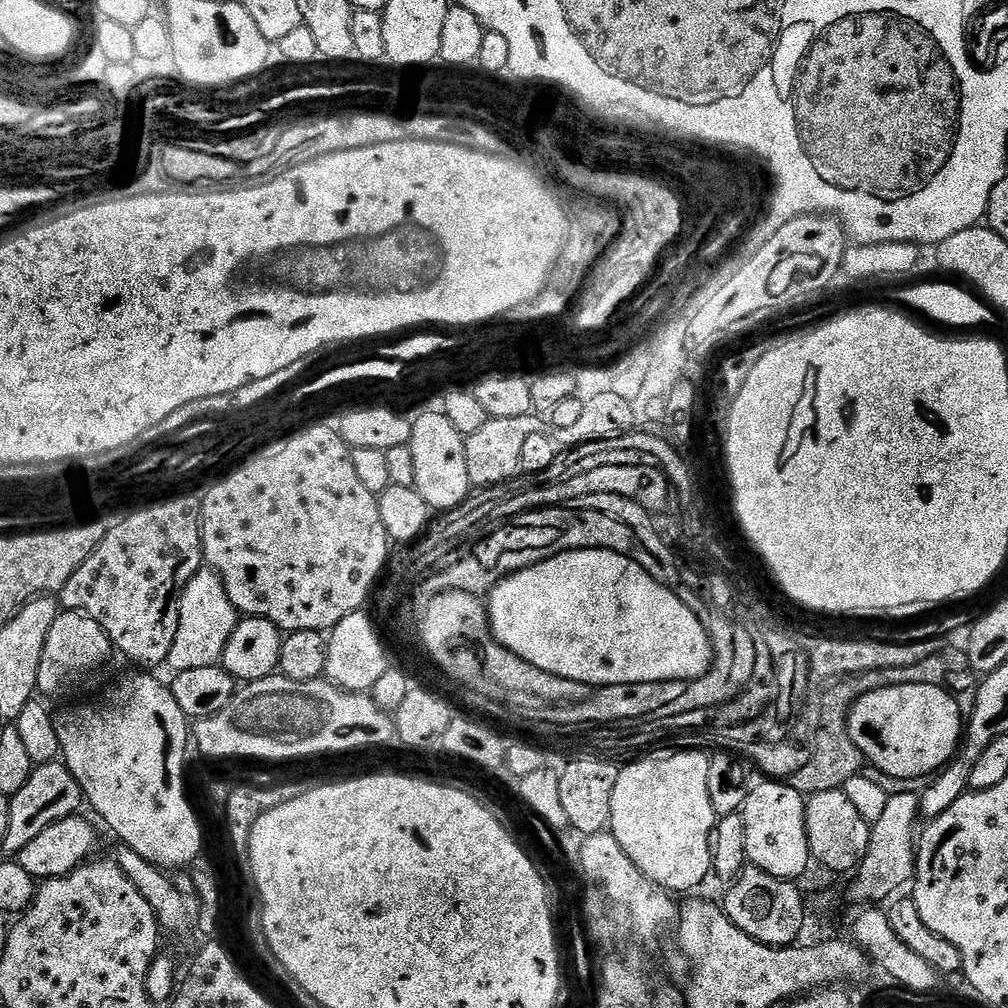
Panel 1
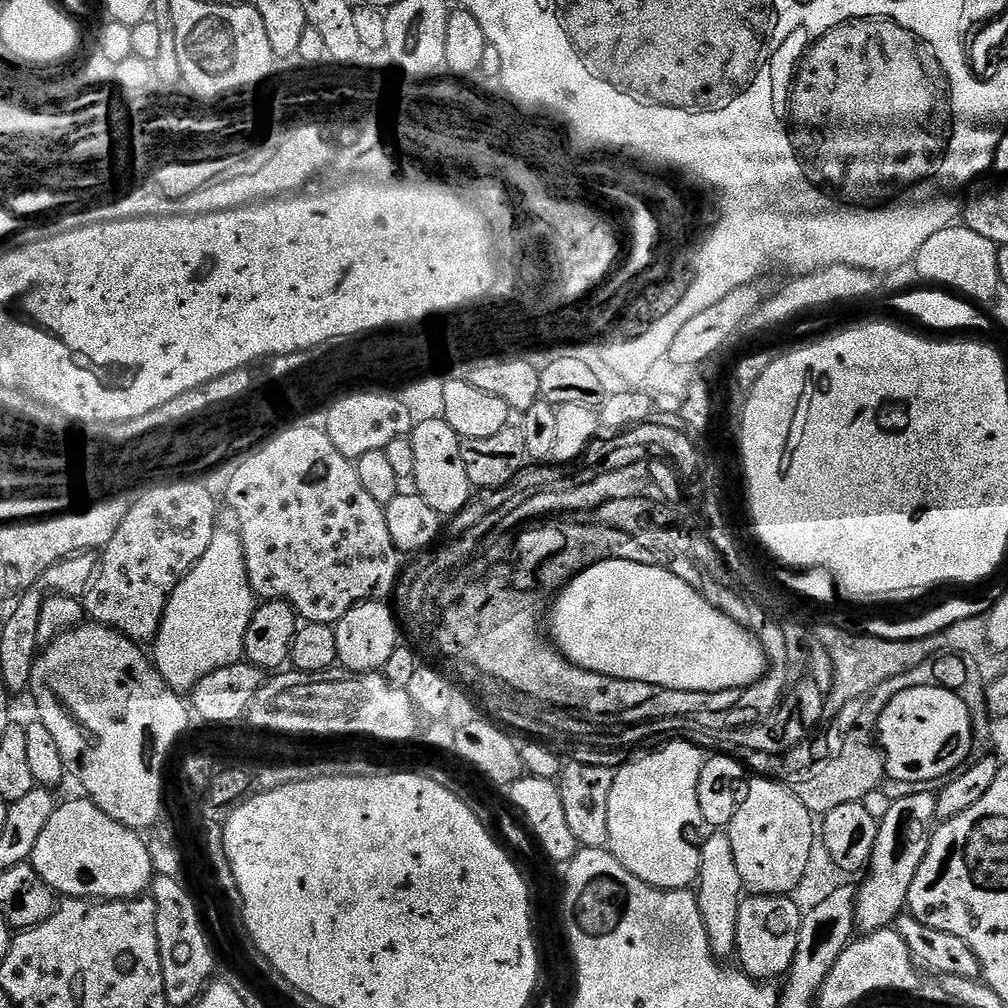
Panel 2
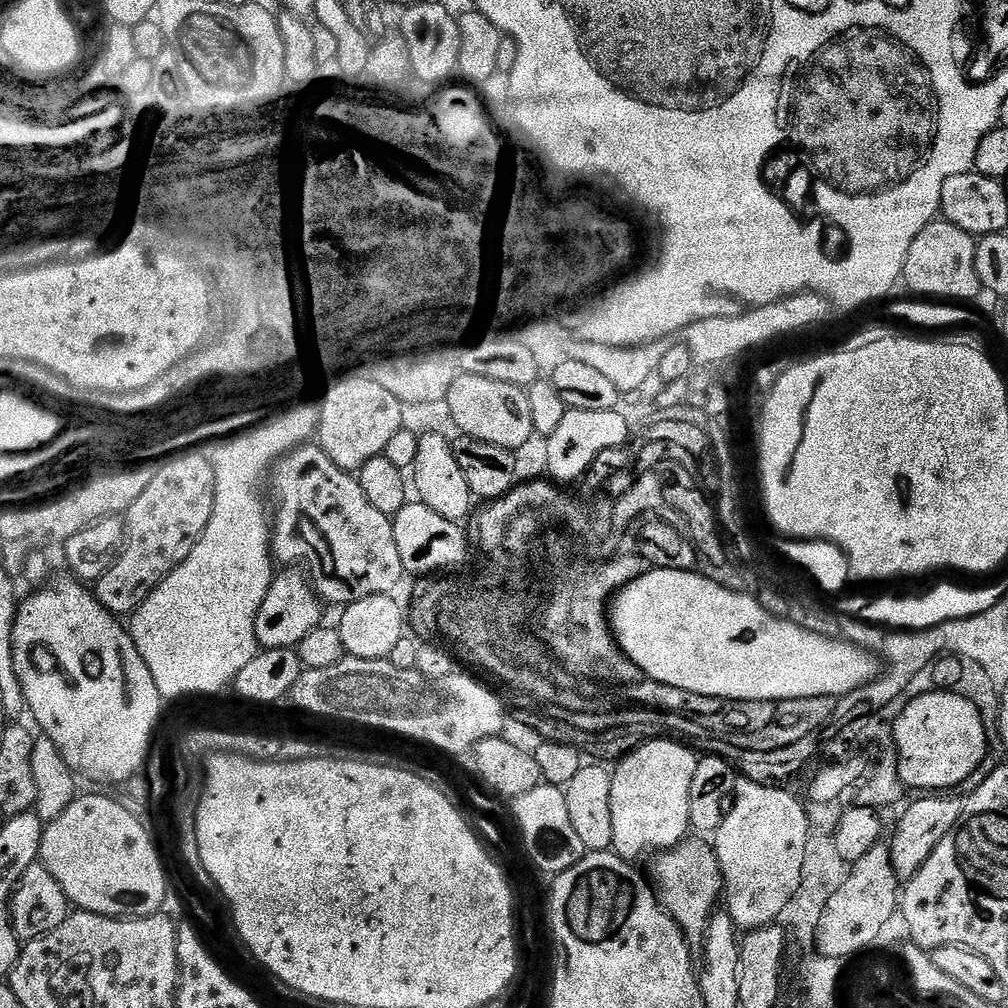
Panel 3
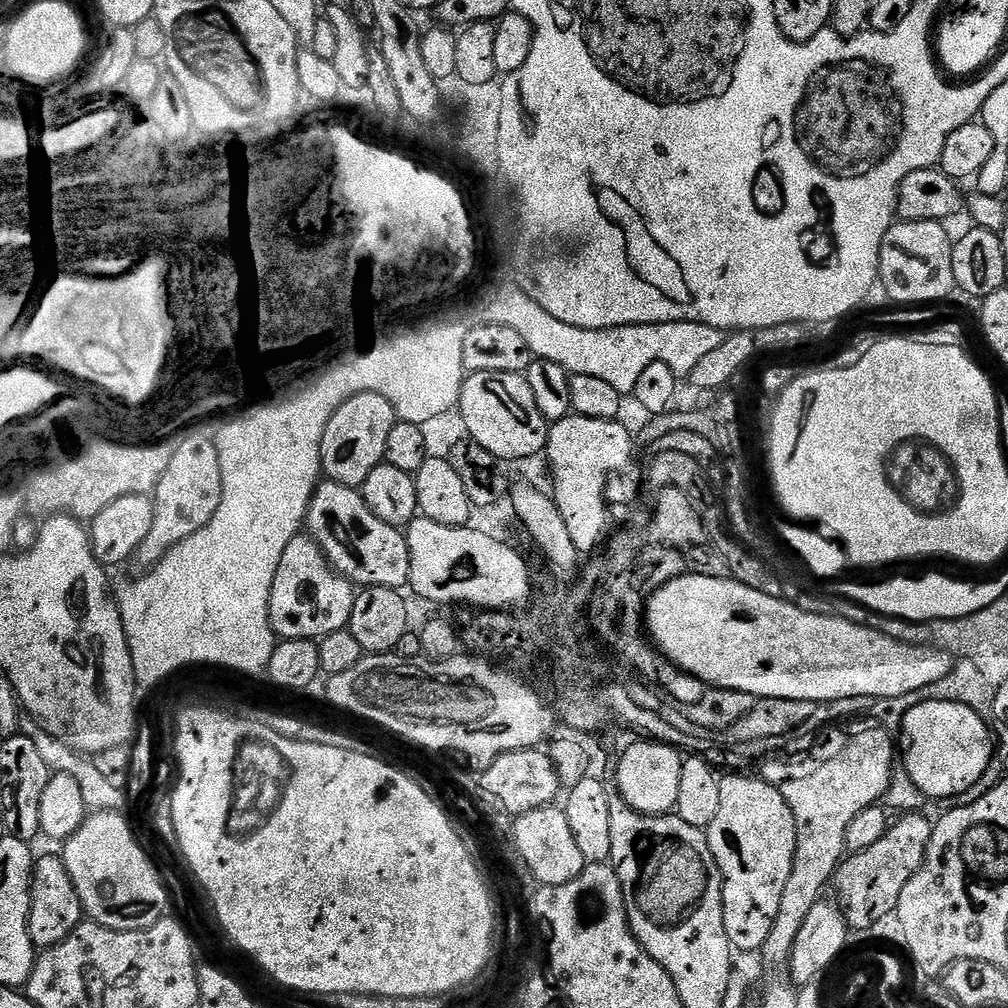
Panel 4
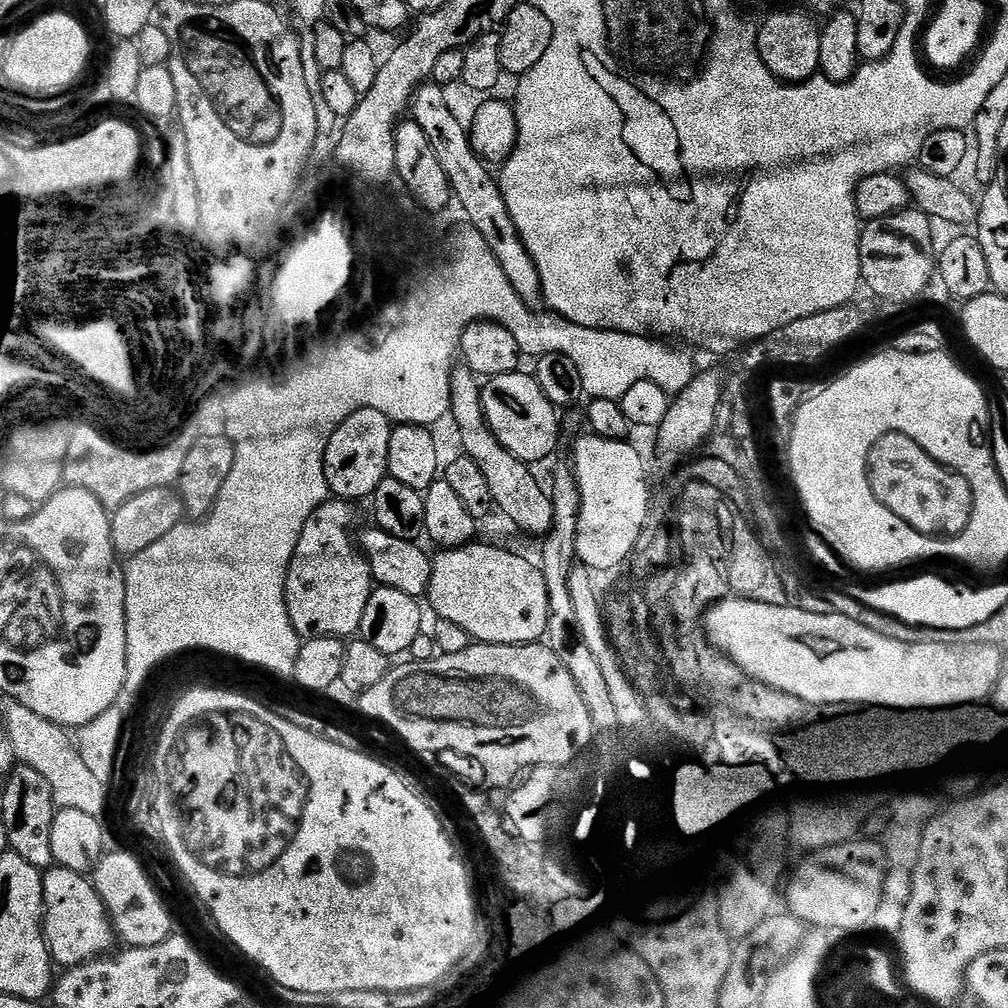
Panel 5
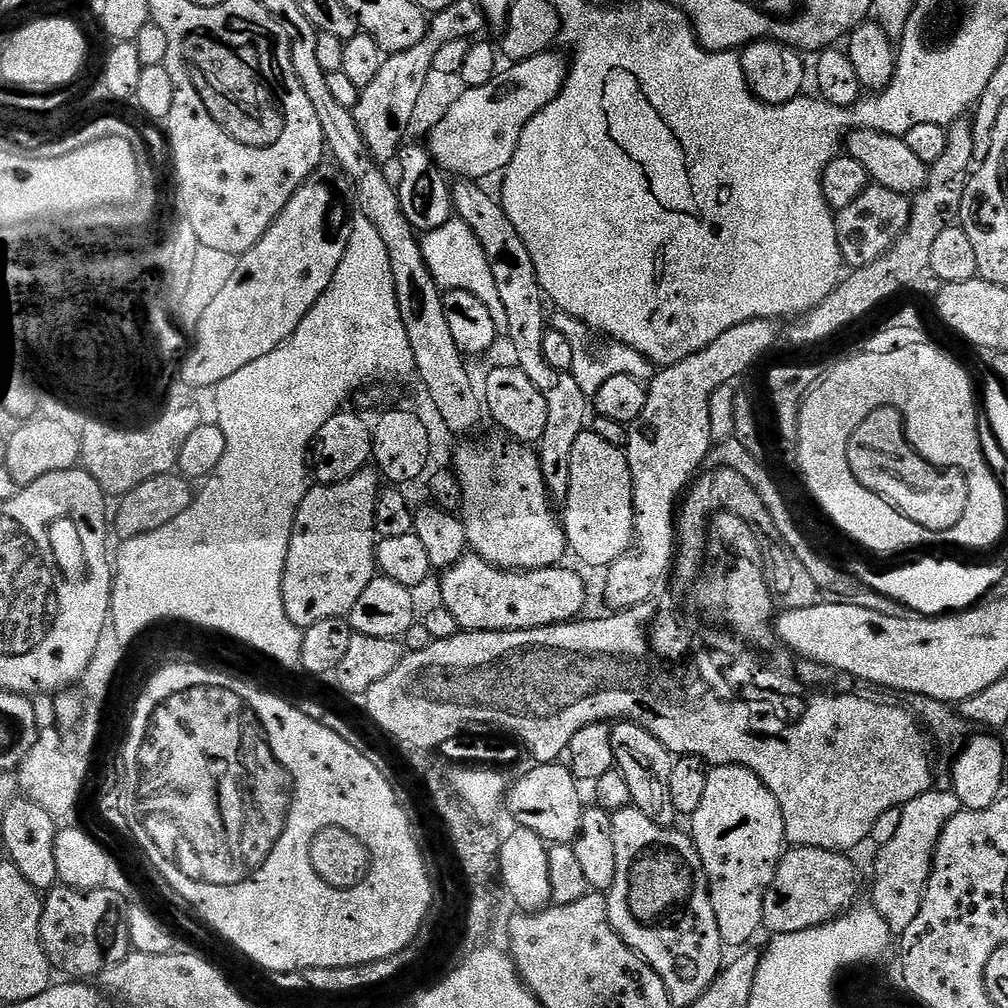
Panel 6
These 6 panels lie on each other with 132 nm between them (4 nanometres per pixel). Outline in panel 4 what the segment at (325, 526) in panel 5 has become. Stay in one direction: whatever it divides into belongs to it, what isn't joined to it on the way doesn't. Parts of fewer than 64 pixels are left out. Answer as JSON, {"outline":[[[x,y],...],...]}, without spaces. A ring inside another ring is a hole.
{"outline":[[[307,534],[293,538],[278,562],[270,594],[270,622],[280,640],[315,640],[342,632],[354,610],[357,589],[324,556],[324,551]]]}

